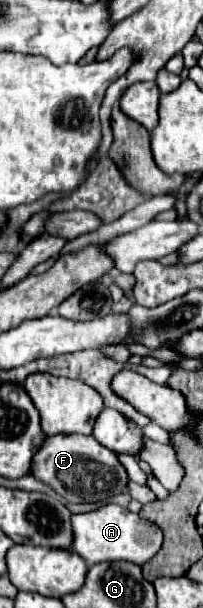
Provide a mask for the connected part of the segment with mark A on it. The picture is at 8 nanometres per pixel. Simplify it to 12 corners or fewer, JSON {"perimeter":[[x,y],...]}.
{"perimeter":[[108,503],[72,515],[74,551],[88,565],[158,553],[154,523]]}

